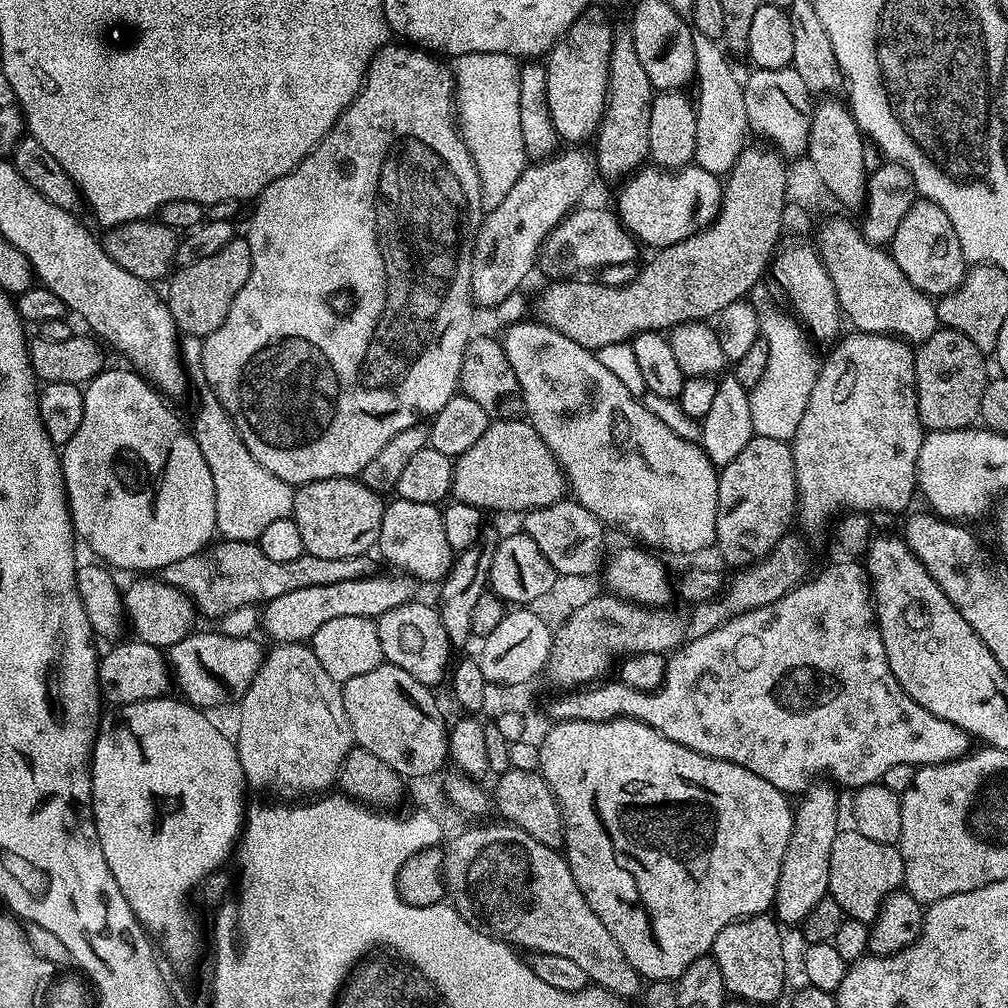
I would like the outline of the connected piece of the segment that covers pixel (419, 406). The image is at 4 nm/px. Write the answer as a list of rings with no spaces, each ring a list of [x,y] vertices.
[[[389,42],[377,50],[376,56],[368,65],[364,87],[352,99],[352,105],[338,118],[336,125],[324,135],[322,142],[318,142],[315,150],[297,168],[290,170],[290,174],[270,182],[270,186],[266,186],[266,190],[262,190],[260,195],[255,197],[254,205],[256,204],[256,209],[252,212],[252,221],[249,222],[248,233],[246,233],[246,239],[250,246],[250,258],[252,259],[250,278],[246,278],[246,286],[242,286],[242,290],[238,290],[238,294],[234,294],[234,302],[230,302],[230,314],[226,314],[222,326],[218,326],[218,330],[214,330],[214,334],[203,337],[200,346],[200,365],[204,371],[203,383],[220,399],[222,406],[232,416],[232,421],[242,438],[242,442],[246,442],[246,450],[250,450],[250,454],[254,454],[254,458],[258,458],[258,462],[262,462],[262,466],[266,466],[266,470],[270,470],[270,474],[282,478],[293,486],[318,482],[322,478],[359,477],[362,466],[366,466],[366,462],[370,462],[370,458],[374,458],[374,454],[378,454],[378,450],[382,450],[382,446],[386,446],[386,442],[390,442],[390,438],[394,438],[396,434],[402,434],[402,430],[421,423],[425,418],[435,416],[438,410],[442,410],[442,406],[446,406],[446,402],[450,402],[452,396],[457,395],[460,386],[462,358],[468,349],[469,340],[474,335],[474,329],[472,329],[472,308],[474,309],[472,255],[474,254],[476,239],[480,233],[480,223],[483,222],[486,215],[486,206],[482,202],[482,186],[478,178],[478,170],[474,166],[474,158],[466,146],[464,137],[460,135],[460,125],[456,115],[454,72],[449,65],[447,68],[443,64],[443,62],[445,63],[443,59],[437,58],[429,51],[421,50],[416,46],[409,46],[404,42],[396,43],[400,44]]]

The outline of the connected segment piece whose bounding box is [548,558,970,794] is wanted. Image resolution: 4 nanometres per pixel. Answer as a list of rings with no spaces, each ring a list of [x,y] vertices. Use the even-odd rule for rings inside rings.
[[[840,558],[837,564],[826,565],[816,577],[814,576],[797,584],[795,588],[791,588],[785,596],[778,598],[778,602],[770,602],[766,606],[758,606],[754,610],[744,612],[741,616],[735,616],[734,619],[727,620],[725,624],[718,626],[718,630],[710,630],[710,634],[676,649],[667,657],[668,665],[664,680],[654,691],[636,690],[620,683],[616,678],[609,679],[607,682],[597,682],[591,686],[564,690],[556,694],[560,696],[554,697],[548,704],[549,721],[606,722],[623,716],[627,720],[637,720],[643,724],[649,724],[654,730],[658,730],[658,734],[670,738],[670,742],[678,742],[682,746],[686,746],[698,754],[706,754],[710,758],[734,762],[734,766],[742,766],[746,770],[750,770],[750,774],[758,774],[758,778],[766,778],[766,782],[778,786],[785,794],[793,794],[792,792],[803,794],[817,783],[818,778],[828,776],[833,776],[833,778],[828,778],[835,781],[841,789],[857,790],[867,784],[883,781],[886,770],[890,770],[890,766],[945,764],[951,760],[957,760],[959,756],[967,756],[970,751],[968,733],[963,732],[958,726],[938,718],[930,710],[918,706],[918,702],[914,702],[914,698],[910,698],[910,694],[906,694],[906,690],[902,690],[898,678],[894,678],[894,674],[890,670],[890,662],[886,662],[886,646],[882,646],[882,634],[876,624],[876,606],[872,602],[872,582],[868,578],[867,567],[855,559]],[[804,684],[812,684],[812,705],[809,708],[804,708]]]

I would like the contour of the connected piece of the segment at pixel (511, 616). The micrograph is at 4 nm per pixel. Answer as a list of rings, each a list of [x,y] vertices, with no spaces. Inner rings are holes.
[[[520,606],[515,610],[505,611],[504,617],[502,618],[502,622],[498,622],[498,626],[494,626],[494,630],[486,637],[483,637],[482,647],[478,652],[478,659],[480,661],[480,666],[482,668],[482,672],[485,674],[485,678],[488,682],[513,682],[513,681],[535,681],[537,679],[536,675],[543,673],[545,669],[548,667],[548,659],[550,658],[550,654],[552,653],[552,637],[554,635],[553,629],[550,627],[548,629],[548,624],[543,620],[542,617],[539,616],[538,613],[532,612],[536,610],[529,610],[527,607]]]

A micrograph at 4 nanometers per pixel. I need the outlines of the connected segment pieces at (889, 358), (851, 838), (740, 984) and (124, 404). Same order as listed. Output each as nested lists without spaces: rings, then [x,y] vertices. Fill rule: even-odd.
[[[852,330],[849,333],[849,336],[841,335],[831,345],[832,353],[823,357],[806,414],[802,414],[802,422],[798,422],[798,430],[790,441],[796,467],[798,512],[801,517],[804,515],[808,528],[820,528],[845,510],[899,514],[918,492],[918,450],[922,450],[926,429],[920,423],[916,405],[913,345],[899,336],[886,336],[882,332]]]
[[[857,830],[837,831],[830,850],[830,882],[828,895],[842,906],[845,917],[871,925],[880,904],[904,883],[904,863],[899,847],[886,842],[874,842]]]
[[[771,915],[748,916],[745,920],[736,920],[718,938],[714,938],[711,955],[722,969],[724,991],[737,1000],[748,1000],[753,1006],[772,1004],[784,992],[784,936],[781,925]]]
[[[112,366],[105,367],[103,372],[94,377],[94,379],[88,381],[86,387],[83,389],[84,394],[84,409],[82,410],[82,426],[78,426],[78,430],[74,430],[74,438],[70,438],[70,442],[66,442],[62,446],[60,452],[60,465],[62,466],[62,474],[64,475],[64,489],[68,495],[68,509],[72,515],[72,530],[76,533],[77,537],[81,541],[84,540],[88,543],[88,548],[93,552],[93,557],[99,558],[105,565],[116,568],[129,568],[130,571],[136,572],[132,574],[152,574],[157,570],[170,566],[170,562],[178,562],[182,558],[190,558],[190,554],[198,554],[204,548],[207,548],[209,544],[213,543],[214,537],[217,535],[216,530],[216,503],[214,502],[214,478],[210,478],[210,466],[206,466],[206,458],[202,458],[202,450],[198,450],[198,442],[191,431],[183,424],[170,409],[167,408],[165,397],[161,395],[159,391],[139,371],[131,370],[127,372],[124,368],[112,368]]]

